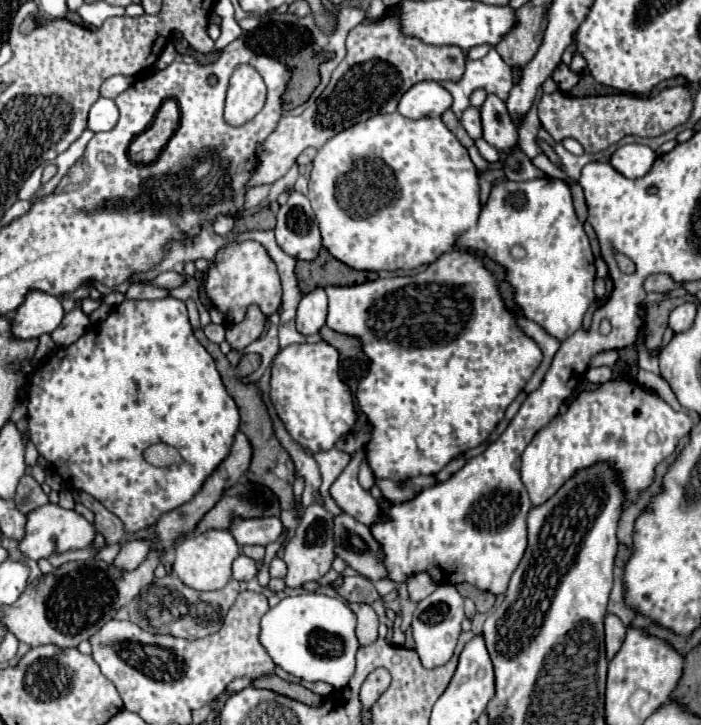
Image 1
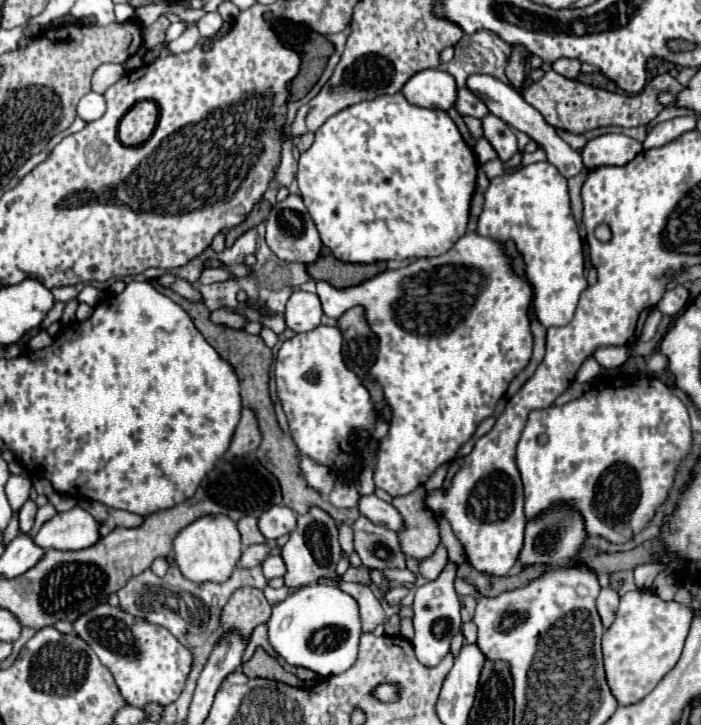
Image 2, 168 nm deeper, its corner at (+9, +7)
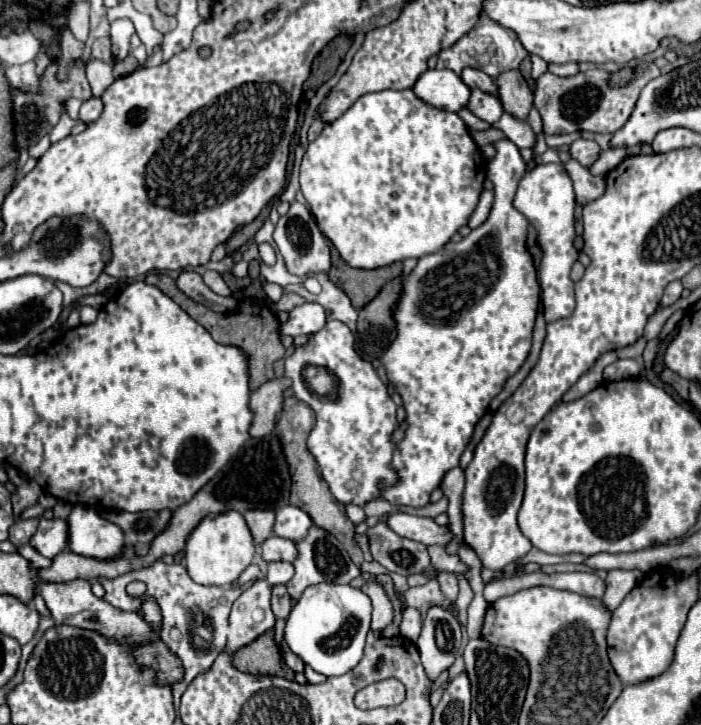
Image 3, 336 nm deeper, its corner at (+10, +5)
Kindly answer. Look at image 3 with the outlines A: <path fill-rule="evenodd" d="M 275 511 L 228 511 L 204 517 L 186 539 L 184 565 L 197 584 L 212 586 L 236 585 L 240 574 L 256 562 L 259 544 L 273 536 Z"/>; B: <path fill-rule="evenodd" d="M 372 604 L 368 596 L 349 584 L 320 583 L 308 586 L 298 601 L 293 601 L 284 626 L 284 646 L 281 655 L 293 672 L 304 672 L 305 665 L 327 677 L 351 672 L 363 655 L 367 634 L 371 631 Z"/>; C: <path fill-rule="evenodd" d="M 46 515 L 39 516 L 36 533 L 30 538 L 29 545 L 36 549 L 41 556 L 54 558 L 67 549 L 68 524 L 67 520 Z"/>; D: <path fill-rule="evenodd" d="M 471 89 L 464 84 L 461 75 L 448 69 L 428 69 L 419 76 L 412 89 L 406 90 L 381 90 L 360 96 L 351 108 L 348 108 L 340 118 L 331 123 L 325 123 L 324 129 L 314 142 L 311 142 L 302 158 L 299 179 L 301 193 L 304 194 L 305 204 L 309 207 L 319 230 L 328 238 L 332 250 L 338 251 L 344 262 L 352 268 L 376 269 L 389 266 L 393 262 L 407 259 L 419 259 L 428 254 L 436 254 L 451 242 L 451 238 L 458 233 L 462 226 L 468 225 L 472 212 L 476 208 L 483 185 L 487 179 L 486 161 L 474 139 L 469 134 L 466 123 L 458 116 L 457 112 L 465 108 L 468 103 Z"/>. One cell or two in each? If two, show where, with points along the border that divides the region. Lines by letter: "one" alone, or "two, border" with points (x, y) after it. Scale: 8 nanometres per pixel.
A: two, border (243, 513), (242, 517), (247, 525), (252, 542), (257, 547)
B: two, border (284, 646), (295, 654), (305, 664)
C: one
D: two, border (412, 89), (418, 97), (433, 107), (456, 112)

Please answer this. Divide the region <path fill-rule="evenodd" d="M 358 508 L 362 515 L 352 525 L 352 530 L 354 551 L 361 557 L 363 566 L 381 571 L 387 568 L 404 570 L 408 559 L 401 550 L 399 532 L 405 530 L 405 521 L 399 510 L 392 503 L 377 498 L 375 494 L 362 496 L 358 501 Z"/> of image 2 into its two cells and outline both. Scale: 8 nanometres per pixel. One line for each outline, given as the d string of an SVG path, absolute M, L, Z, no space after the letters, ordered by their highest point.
M375 494L362 496L358 508L373 524L380 524L398 533L405 530L405 521L399 510L392 503L377 498Z
M361 515L352 525L354 533L354 551L359 554L363 566L367 569L404 570L407 558L401 550L399 533L380 524L373 524L369 518Z

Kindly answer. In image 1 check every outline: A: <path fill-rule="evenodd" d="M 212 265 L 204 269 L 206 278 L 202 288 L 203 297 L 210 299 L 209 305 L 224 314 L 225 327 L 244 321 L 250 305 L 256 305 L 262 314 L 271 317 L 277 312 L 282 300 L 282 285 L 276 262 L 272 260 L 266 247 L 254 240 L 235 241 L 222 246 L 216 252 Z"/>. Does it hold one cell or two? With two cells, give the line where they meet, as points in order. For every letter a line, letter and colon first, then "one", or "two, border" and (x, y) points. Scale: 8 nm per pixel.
A: one

